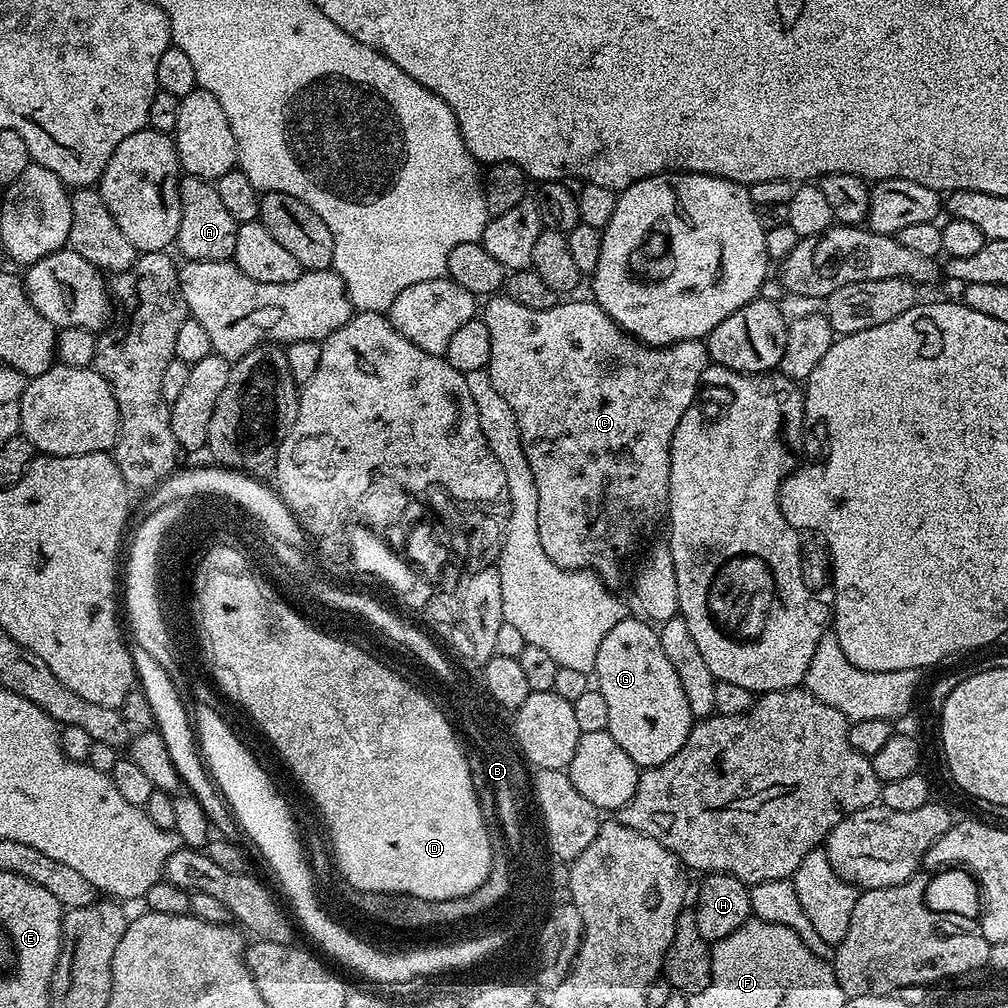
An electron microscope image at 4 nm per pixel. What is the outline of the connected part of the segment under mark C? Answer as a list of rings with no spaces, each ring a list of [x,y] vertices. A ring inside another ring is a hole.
[[[506,294],[493,295],[485,303],[489,304],[482,308],[484,325],[486,330],[490,330],[490,362],[486,370],[490,374],[490,382],[494,382],[494,390],[498,390],[498,394],[506,398],[510,410],[514,410],[522,446],[526,450],[526,462],[530,462],[530,470],[534,470],[534,486],[538,486],[538,542],[542,542],[542,550],[546,550],[546,558],[563,568],[596,569],[604,573],[612,568],[612,551],[622,547],[631,538],[632,532],[650,527],[655,520],[665,519],[674,430],[678,430],[682,414],[686,414],[686,410],[697,403],[702,388],[700,379],[710,361],[704,340],[683,340],[654,348],[622,332],[591,299],[572,299],[576,298],[565,299],[568,300],[565,304],[564,301],[557,302],[550,310],[530,310],[530,306],[521,306]]]

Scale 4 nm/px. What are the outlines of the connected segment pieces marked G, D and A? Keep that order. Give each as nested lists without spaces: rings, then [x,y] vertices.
[[[625,618],[602,638],[594,669],[594,684],[599,688],[610,713],[608,732],[643,770],[666,763],[686,742],[694,723],[686,690],[678,682],[670,658],[662,651],[659,631],[647,619]]]
[[[216,576],[216,580],[212,580],[208,588],[204,588],[204,600],[201,600],[201,604],[204,609],[205,632],[208,632],[208,640],[212,640],[212,648],[216,648],[216,656],[220,656],[220,660],[224,660],[224,664],[228,664],[232,672],[236,672],[234,692],[240,695],[245,710],[256,719],[265,738],[276,747],[277,754],[288,763],[297,782],[316,803],[316,808],[328,827],[327,839],[339,849],[340,864],[343,864],[347,876],[364,888],[400,889],[403,895],[430,900],[468,898],[474,894],[474,886],[483,889],[491,872],[493,859],[488,826],[471,780],[464,745],[458,739],[451,721],[443,716],[442,710],[433,707],[429,694],[420,691],[407,679],[403,680],[398,673],[391,672],[370,653],[331,636],[327,631],[317,635],[307,624],[293,616],[292,612],[284,612],[280,604],[268,604],[268,600],[264,600],[264,592],[260,592],[260,588],[252,584],[252,580],[240,580],[240,576]]]
[[[187,174],[180,177],[180,205],[182,218],[178,226],[175,247],[180,247],[185,261],[189,260],[232,260],[236,241],[236,219],[226,210],[215,183]]]

